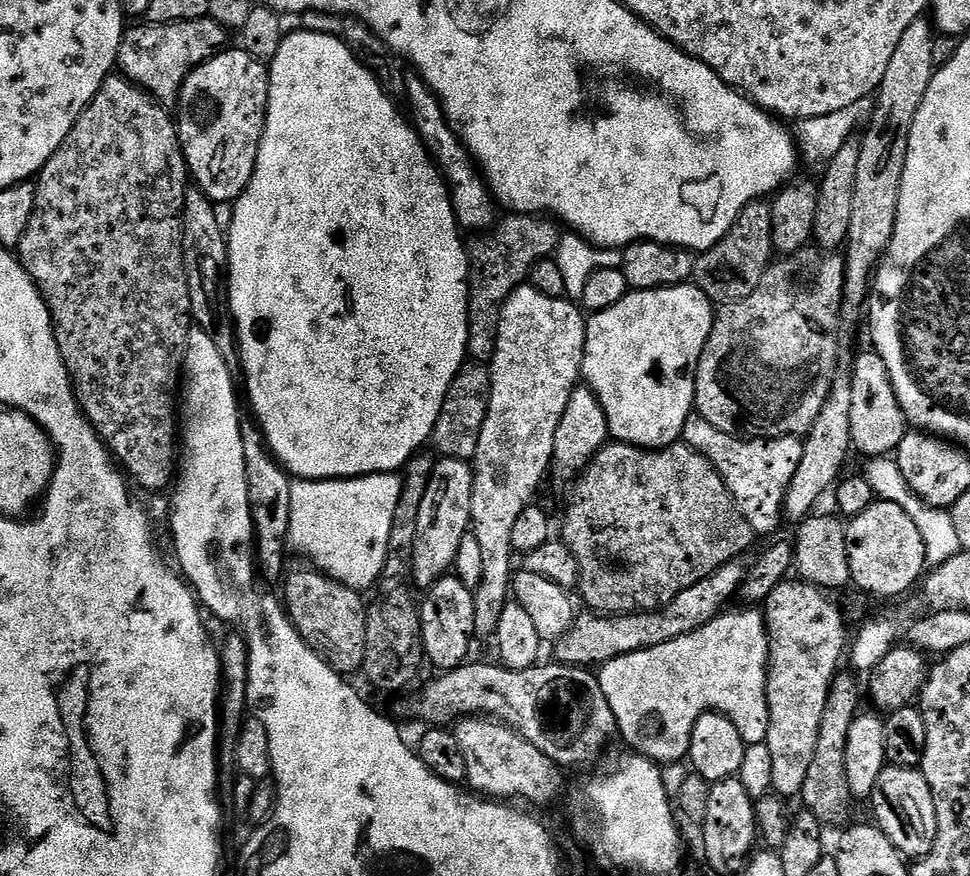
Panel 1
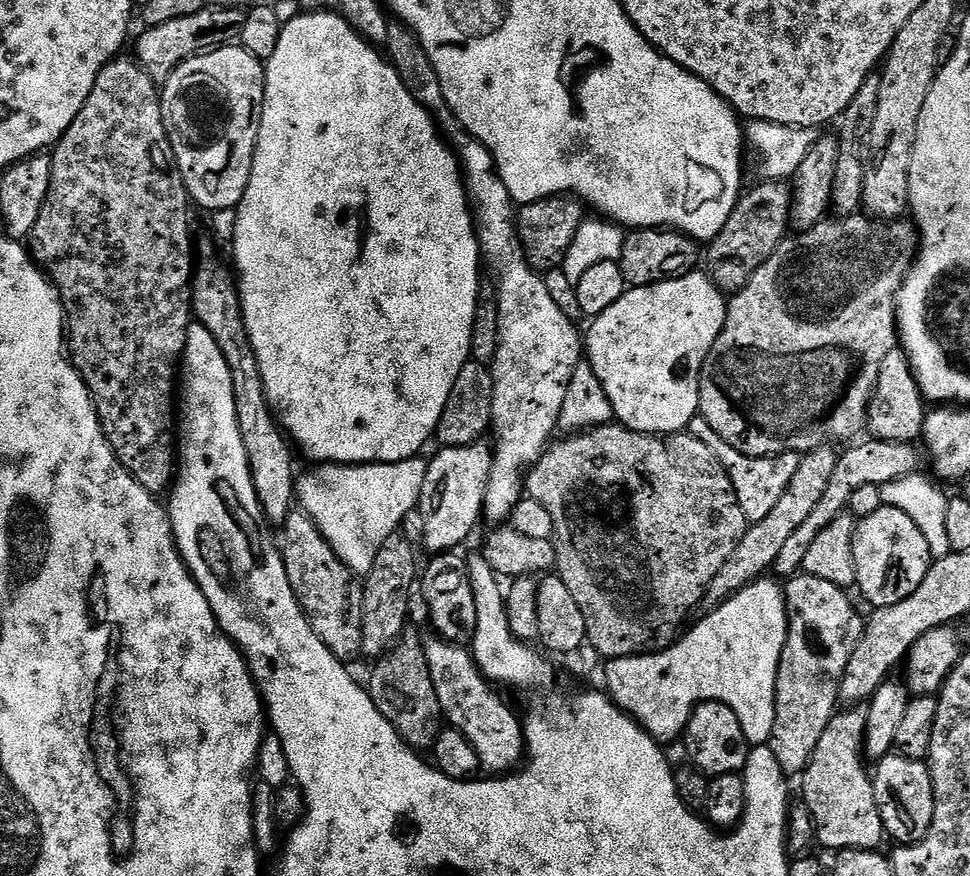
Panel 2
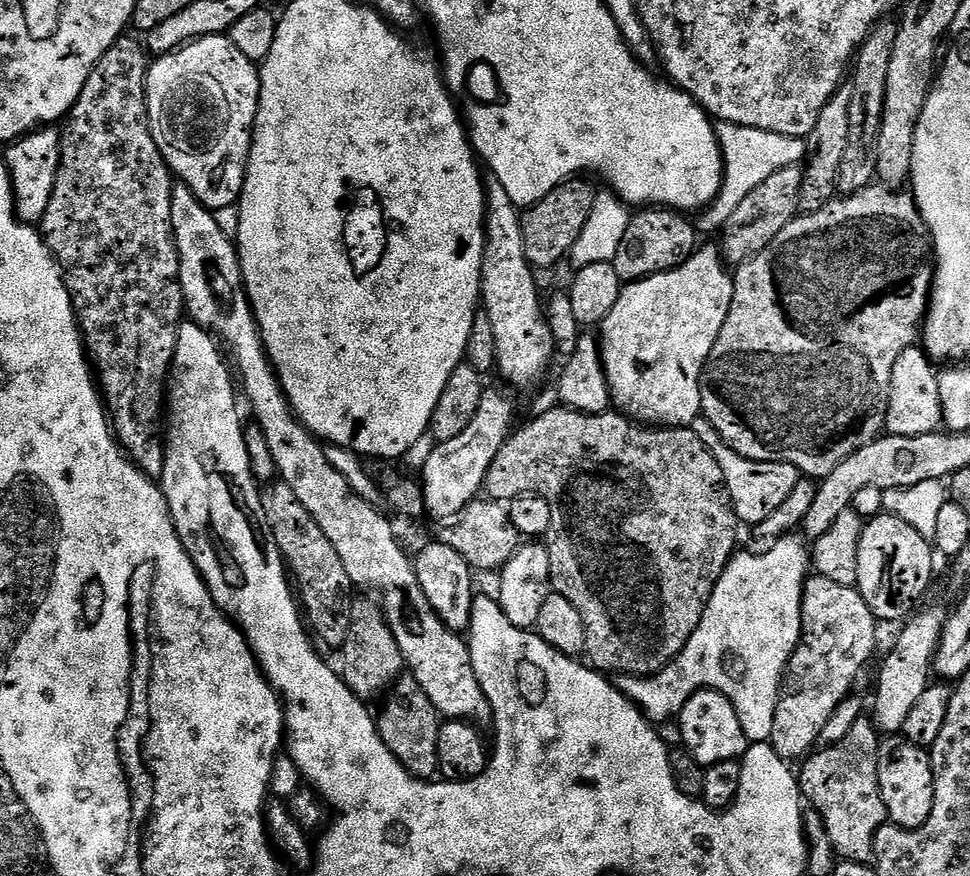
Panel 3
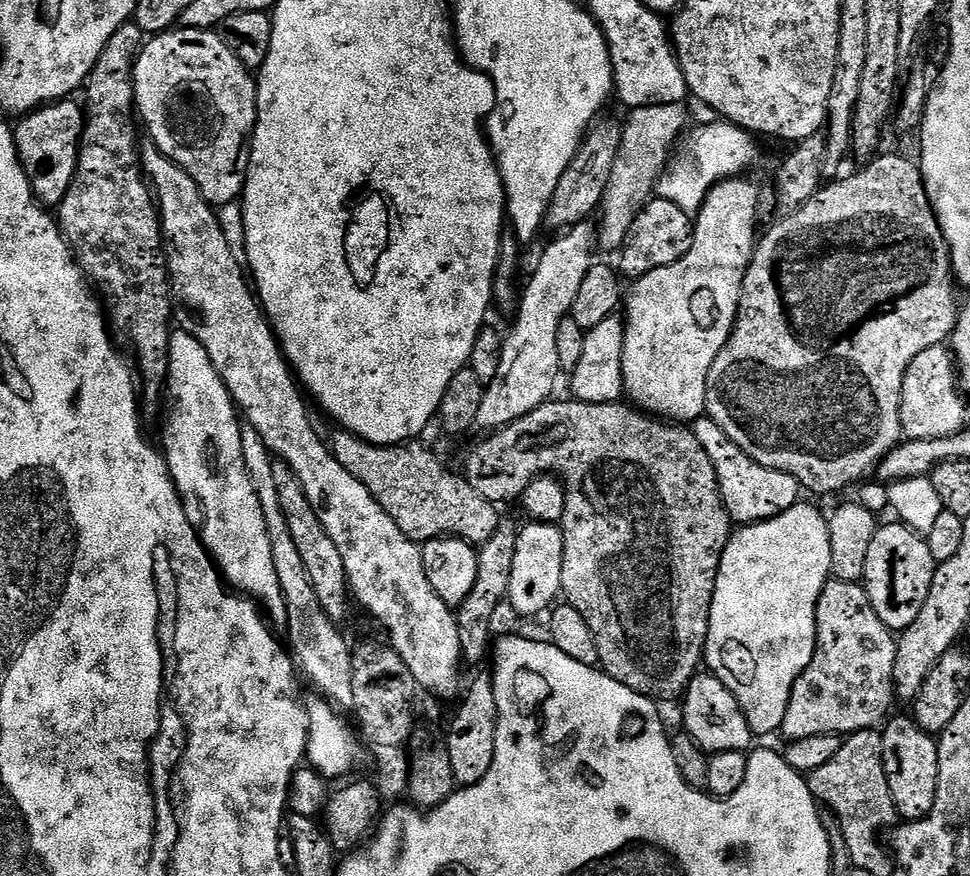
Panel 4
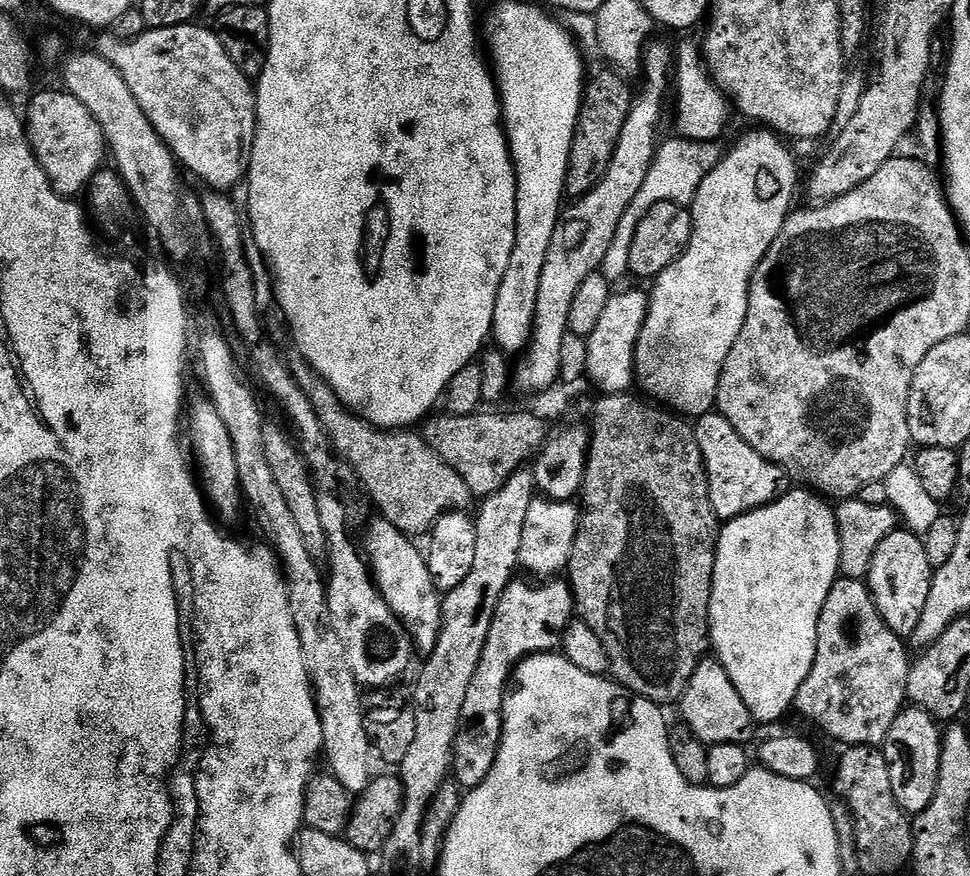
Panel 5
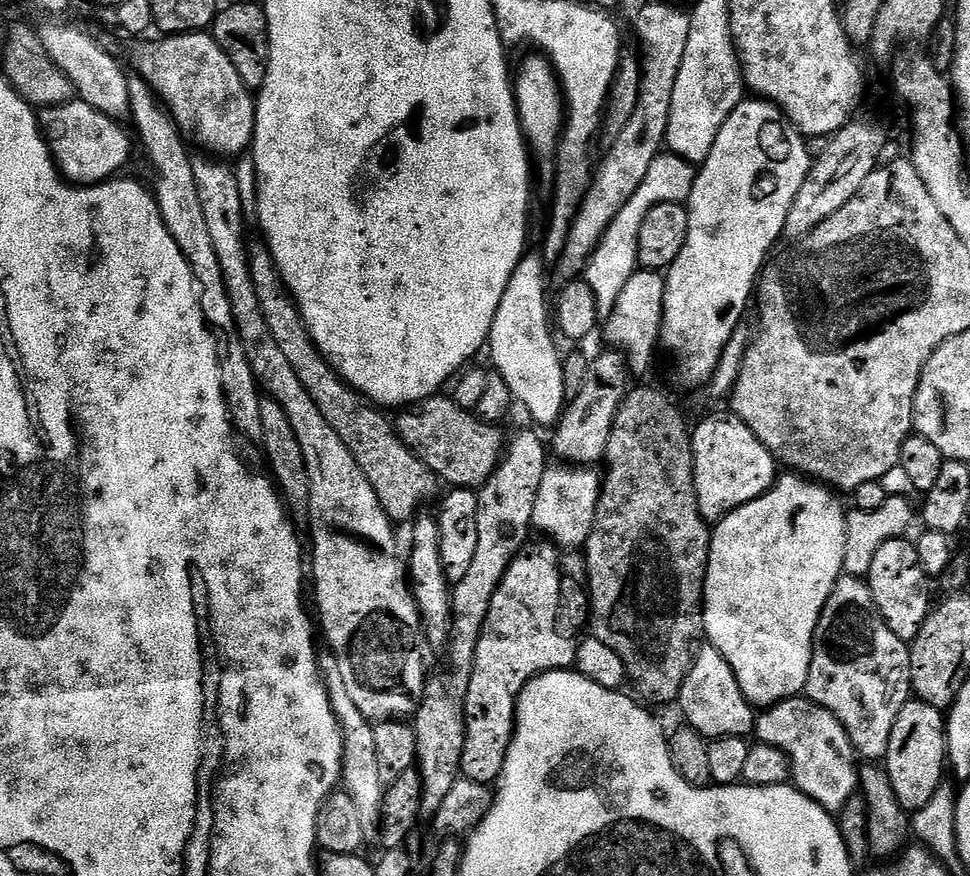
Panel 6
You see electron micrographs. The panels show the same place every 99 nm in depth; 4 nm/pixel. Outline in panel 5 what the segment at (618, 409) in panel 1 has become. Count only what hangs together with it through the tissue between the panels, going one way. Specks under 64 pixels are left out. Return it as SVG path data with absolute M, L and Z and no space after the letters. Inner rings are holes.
M771 130L756 131L760 132L746 133L729 152L727 149L721 155L718 166L714 166L714 170L710 170L710 174L706 174L702 186L698 186L696 196L690 205L692 213L690 246L684 251L682 258L678 258L678 262L674 262L674 266L670 266L661 276L656 277L650 288L646 322L642 326L642 334L638 338L638 346L636 347L636 384L645 392L645 394L643 393L645 397L651 398L657 405L663 406L684 418L699 418L715 409L718 378L722 374L722 366L726 362L734 342L738 342L738 334L742 334L742 322L746 322L748 291L752 285L752 276L762 262L766 250L770 250L774 238L778 238L786 218L794 208L792 199L796 196L796 165L798 165L798 160L793 156L791 147L777 133Z

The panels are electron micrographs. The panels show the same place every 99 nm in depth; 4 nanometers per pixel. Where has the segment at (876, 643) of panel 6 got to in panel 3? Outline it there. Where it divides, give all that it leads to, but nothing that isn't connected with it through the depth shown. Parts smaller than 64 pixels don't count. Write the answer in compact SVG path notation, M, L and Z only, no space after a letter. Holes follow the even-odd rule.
M815 574L809 575L805 580L800 641L794 654L788 659L784 681L780 684L780 701L774 714L774 730L770 741L773 752L777 752L782 759L799 761L820 744L822 729L830 722L840 703L853 695L855 688L852 687L855 686L856 679L863 674L864 667L871 662L872 655L876 652L876 627L876 616L870 606L866 606L862 594L856 588L838 586L838 582L830 582L830 578Z

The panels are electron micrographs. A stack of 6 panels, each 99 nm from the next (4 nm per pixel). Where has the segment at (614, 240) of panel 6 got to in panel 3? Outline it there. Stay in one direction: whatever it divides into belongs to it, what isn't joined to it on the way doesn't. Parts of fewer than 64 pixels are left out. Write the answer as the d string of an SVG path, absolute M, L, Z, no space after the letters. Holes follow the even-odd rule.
M721 123L716 128L716 136L720 139L720 149L724 155L724 185L714 201L712 224L716 230L723 229L724 224L742 206L742 201L757 186L762 186L770 174L778 174L778 170L800 164L806 156L806 144L801 137L774 134L770 130L754 130L754 126L738 126Z

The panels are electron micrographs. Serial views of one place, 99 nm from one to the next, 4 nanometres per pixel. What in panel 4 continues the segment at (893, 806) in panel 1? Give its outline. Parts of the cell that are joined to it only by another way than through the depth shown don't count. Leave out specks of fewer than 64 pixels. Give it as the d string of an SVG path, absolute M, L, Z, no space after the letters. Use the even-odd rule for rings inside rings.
M911 715L895 716L882 728L882 758L896 815L911 822L930 814L934 806L934 794L938 790L938 743L917 726Z

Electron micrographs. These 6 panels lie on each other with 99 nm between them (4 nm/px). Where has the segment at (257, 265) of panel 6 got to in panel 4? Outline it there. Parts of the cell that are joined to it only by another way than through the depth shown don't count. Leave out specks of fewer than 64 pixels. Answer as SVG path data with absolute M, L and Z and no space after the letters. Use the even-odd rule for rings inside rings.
M336 430L332 440L330 436L330 447L334 458L338 458L338 462L342 462L342 466L350 470L350 474L354 474L354 478L358 478L358 482L362 482L362 486L370 490L370 494L374 494L378 506L382 506L382 510L386 510L386 514L394 518L398 530L402 530L406 538L417 542L427 542L437 538L455 538L464 540L470 545L479 546L485 544L502 523L502 517L496 513L499 512L497 505L482 498L482 494L478 494L478 490L474 490L474 486L470 486L470 482L459 471L451 472L432 453L435 451L429 445L419 442L371 444L358 438L352 432Z

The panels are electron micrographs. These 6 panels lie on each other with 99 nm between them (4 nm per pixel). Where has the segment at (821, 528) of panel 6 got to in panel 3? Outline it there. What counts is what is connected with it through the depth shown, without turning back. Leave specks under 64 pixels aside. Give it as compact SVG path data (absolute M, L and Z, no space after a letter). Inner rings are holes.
M789 534L779 537L765 552L742 552L733 555L725 566L702 614L702 622L698 622L698 630L690 634L690 642L686 642L682 654L675 656L655 676L615 677L614 683L621 694L631 700L653 725L661 726L667 720L675 721L694 693L709 688L730 698L742 722L742 730L746 730L749 744L766 744L771 741L774 714L780 701L780 684L784 681L788 659L800 641L802 594L804 582L810 575L810 548L799 535Z

